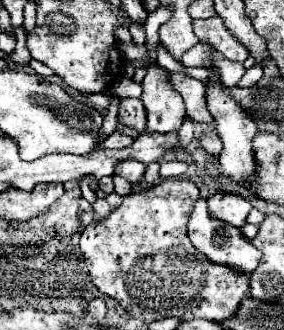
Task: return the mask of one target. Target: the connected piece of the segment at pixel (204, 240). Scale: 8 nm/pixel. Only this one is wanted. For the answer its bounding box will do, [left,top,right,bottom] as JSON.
[188,199,262,275]

